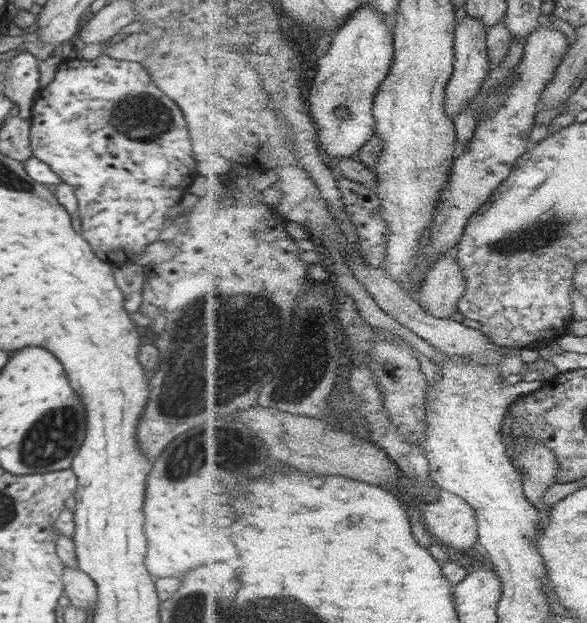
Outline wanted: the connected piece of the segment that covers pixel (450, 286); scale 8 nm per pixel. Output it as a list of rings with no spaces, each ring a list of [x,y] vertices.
[[[457,248],[449,249],[430,267],[426,283],[421,286],[422,290],[418,297],[423,307],[442,319],[451,319],[455,312],[459,312],[461,299],[468,289],[468,278],[460,263],[457,251],[459,251]]]

